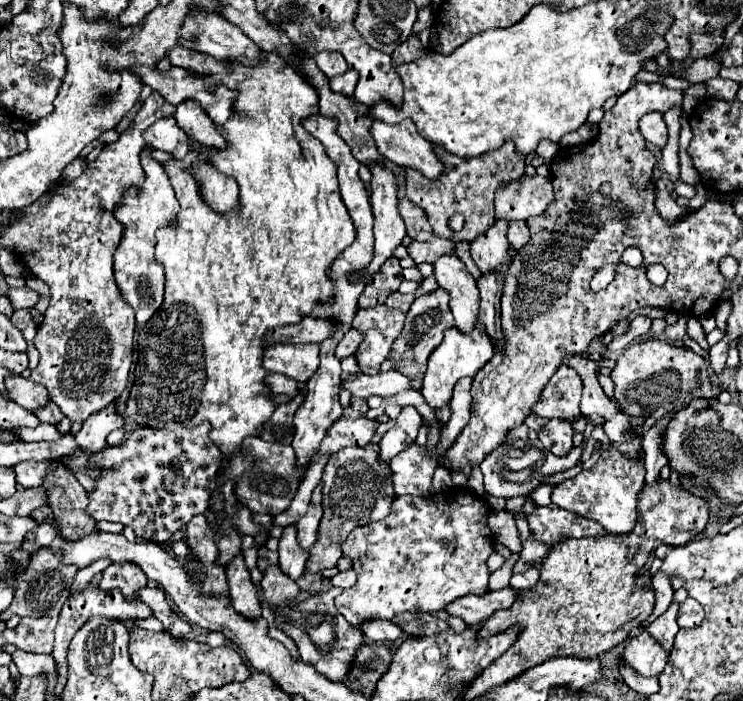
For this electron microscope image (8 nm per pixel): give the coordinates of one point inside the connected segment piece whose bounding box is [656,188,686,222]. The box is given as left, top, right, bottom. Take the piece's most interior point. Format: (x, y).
(669, 210)

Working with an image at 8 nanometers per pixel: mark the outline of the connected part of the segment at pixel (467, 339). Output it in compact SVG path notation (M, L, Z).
M450 328L446 330L446 336L442 340L442 344L430 354L428 358L428 368L422 380L422 396L426 398L428 406L434 410L440 410L444 406L450 404L452 400L452 388L454 384L464 378L470 376L474 378L476 372L480 368L484 368L484 364L494 356L494 344L492 340L486 336L486 332L482 332L482 328L474 328L474 332L470 336L466 336L464 332L460 332L458 328Z

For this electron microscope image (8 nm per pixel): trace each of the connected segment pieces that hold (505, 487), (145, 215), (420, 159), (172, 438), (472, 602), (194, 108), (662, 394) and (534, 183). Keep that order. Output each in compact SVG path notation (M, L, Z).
M516 440L512 444L502 444L502 448L496 448L486 456L486 460L480 464L480 470L484 474L484 486L490 496L502 496L502 498L514 498L514 496L530 496L546 478L570 470L576 464L580 464L582 452L586 444L572 448L566 456L554 456L550 450L542 446L540 440Z
M150 148L142 150L142 168L146 172L146 184L138 192L130 188L126 200L118 204L118 220L126 226L126 232L120 240L118 250L114 252L114 276L122 290L122 298L132 306L138 324L146 324L164 300L164 270L154 260L154 240L158 228L174 226L178 214L178 200L170 186L170 180L164 168L150 156Z
M404 120L404 124L384 124L372 122L372 136L378 144L378 150L396 164L414 168L430 180L440 180L444 174L444 164L436 156L432 144L418 136L414 122Z
M206 422L192 430L178 428L172 432L162 432L158 428L136 428L122 444L106 446L92 454L88 468L98 470L98 476L94 478L96 488L88 492L86 512L94 520L108 520L130 526L140 538L166 542L178 528L184 528L192 516L206 512L206 500L214 490L214 476L222 460L218 446L208 438L208 432L210 424Z
M506 586L502 590L488 592L486 596L464 596L462 600L458 600L458 604L450 604L446 612L462 618L468 626L474 626L474 624L486 622L496 610L510 608L516 602L516 598L518 598L518 590L514 590L512 586Z
M186 100L176 108L174 118L178 120L178 126L188 132L188 138L192 142L200 142L210 150L224 150L226 140L210 120L210 116L202 110L202 106L196 100Z
M658 338L630 344L618 356L610 378L616 384L614 398L618 400L618 408L636 418L652 416L654 420L662 420L666 414L674 414L694 398L714 398L716 392L708 376L708 364L702 356L694 354L690 348Z
M522 176L518 184L506 184L506 188L498 192L496 218L506 222L528 220L530 216L544 214L552 202L554 190L550 178Z

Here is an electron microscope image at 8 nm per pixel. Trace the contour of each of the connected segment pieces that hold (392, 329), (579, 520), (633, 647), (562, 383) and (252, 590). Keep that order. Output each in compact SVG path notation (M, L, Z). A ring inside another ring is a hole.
M386 304L374 308L360 308L352 322L354 328L364 332L366 340L360 344L356 358L364 374L378 374L382 362L392 350L394 340L404 330L406 312L388 308Z
M540 506L528 516L530 530L538 540L546 544L558 544L566 538L582 538L582 536L594 536L602 538L606 536L606 530L596 520L588 520L584 516L576 516L568 510L562 510L558 506Z
M640 630L630 636L630 642L624 648L624 662L640 676L656 678L662 674L668 662L668 654L646 630Z
M562 364L540 394L532 412L542 418L560 418L574 422L582 418L580 398L582 398L582 378L566 364Z
M236 556L226 566L226 576L230 578L232 608L248 620L262 618L262 608L260 608L260 600L258 600L258 594L256 594L256 586L250 580L250 572L244 566L242 556Z

